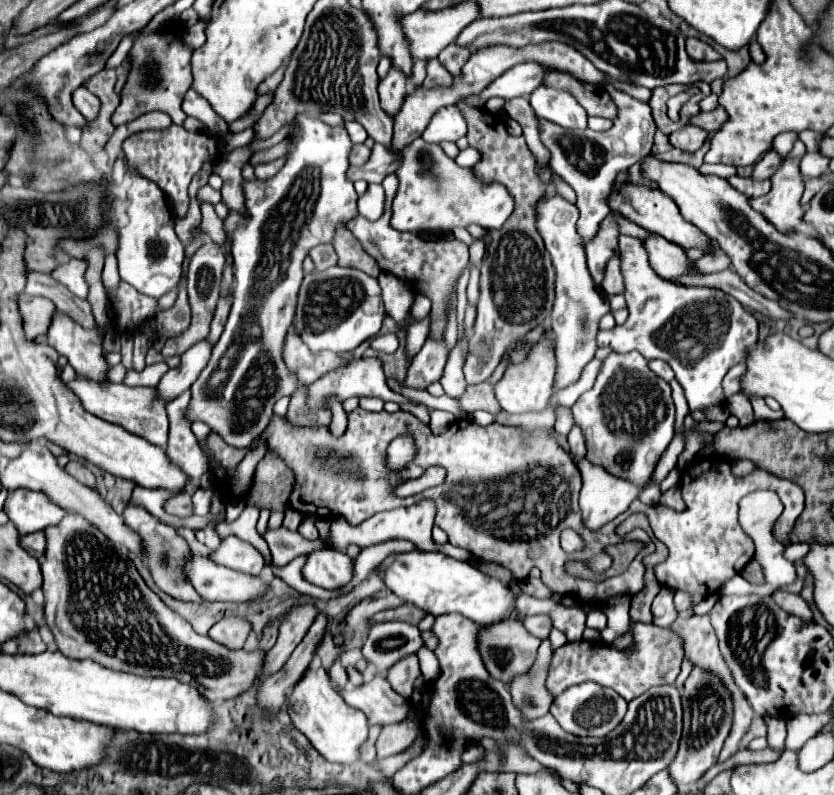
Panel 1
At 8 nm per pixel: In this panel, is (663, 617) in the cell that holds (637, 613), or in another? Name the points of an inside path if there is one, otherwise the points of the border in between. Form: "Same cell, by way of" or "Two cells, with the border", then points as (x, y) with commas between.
Two cells, with the border (653, 624), (651, 604), (653, 603), (654, 597), (661, 591), (661, 586)

